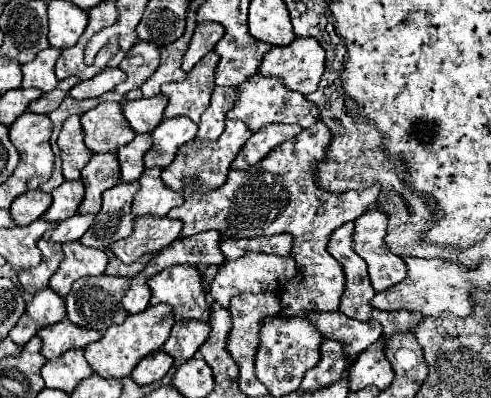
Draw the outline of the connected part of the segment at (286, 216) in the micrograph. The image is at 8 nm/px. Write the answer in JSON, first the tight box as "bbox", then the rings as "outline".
{"bbox":[168,123,378,315],"outline":[[[314,123],[294,139],[278,145],[270,155],[246,171],[228,171],[228,179],[218,189],[200,193],[194,189],[194,179],[184,179],[184,203],[174,207],[168,217],[180,219],[184,229],[180,237],[192,237],[202,231],[216,229],[224,239],[260,237],[288,233],[294,237],[292,255],[298,267],[296,277],[282,289],[284,315],[306,315],[308,311],[338,311],[340,295],[344,293],[344,271],[338,261],[326,251],[334,229],[348,221],[356,221],[378,199],[378,187],[366,191],[348,191],[346,195],[326,195],[314,187],[310,163],[326,161],[330,131],[322,123]]]}

